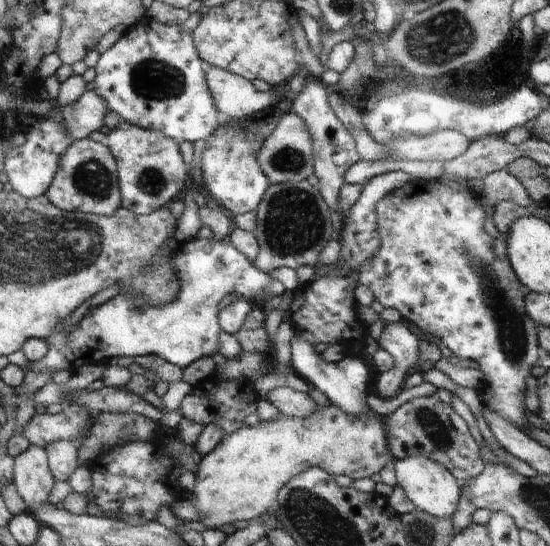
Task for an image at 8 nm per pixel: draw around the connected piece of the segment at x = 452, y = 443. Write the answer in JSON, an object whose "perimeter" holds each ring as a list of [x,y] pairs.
{"perimeter":[[[438,391],[430,397],[412,399],[386,417],[382,421],[388,423],[388,444],[395,459],[415,455],[431,457],[449,468],[458,481],[482,474],[485,460],[480,447],[469,433],[467,423],[449,403],[439,399]]]}

